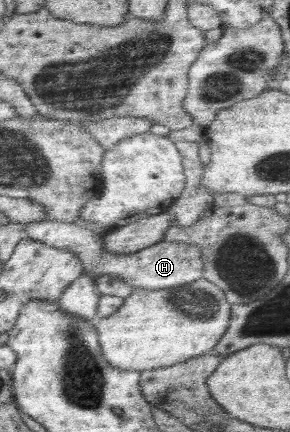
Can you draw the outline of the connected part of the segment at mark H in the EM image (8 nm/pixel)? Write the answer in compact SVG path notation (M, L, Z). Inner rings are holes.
M50 219L27 223L23 238L43 242L48 246L52 246L52 248L70 250L80 258L84 272L87 274L91 274L95 278L103 275L118 278L133 290L154 291L183 285L189 286L202 278L204 273L204 259L202 259L200 247L194 244L158 241L138 252L120 255L120 253L110 253L110 251L104 249L102 234L98 234L92 229L88 229L88 227L78 227L73 222Z

